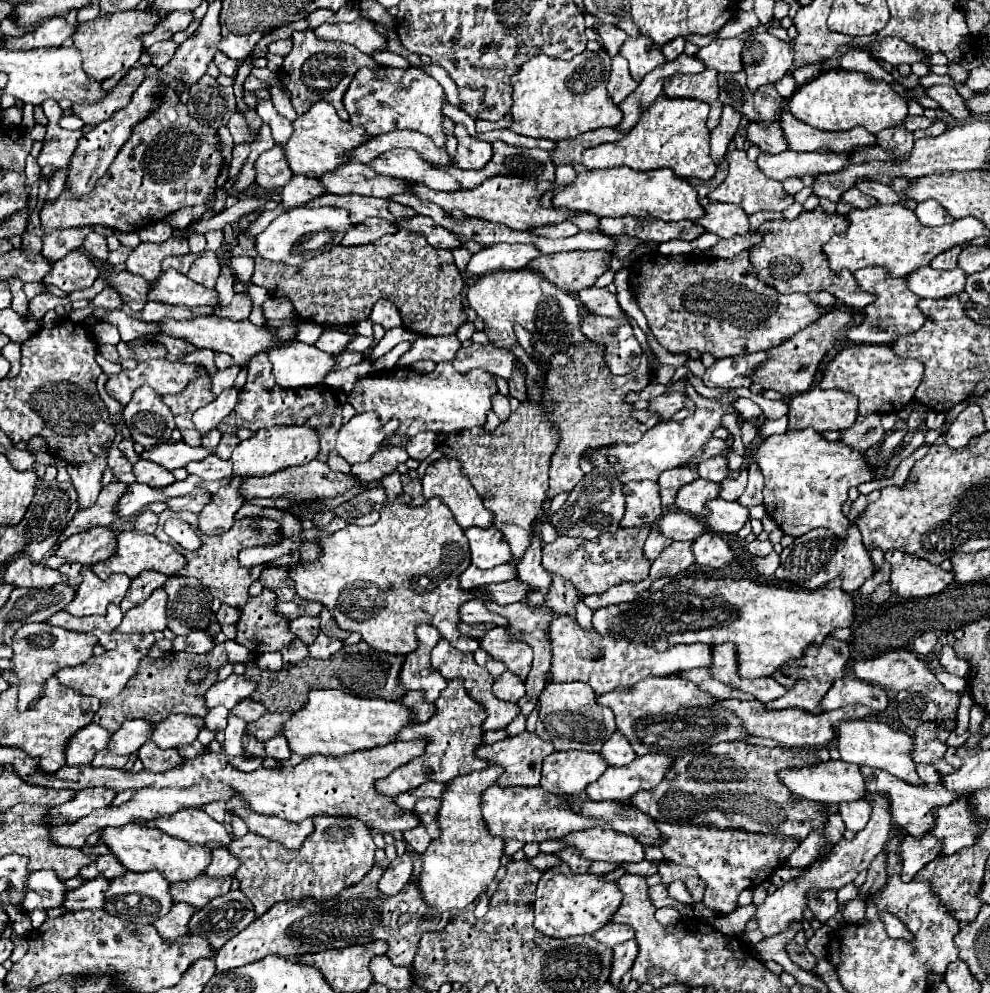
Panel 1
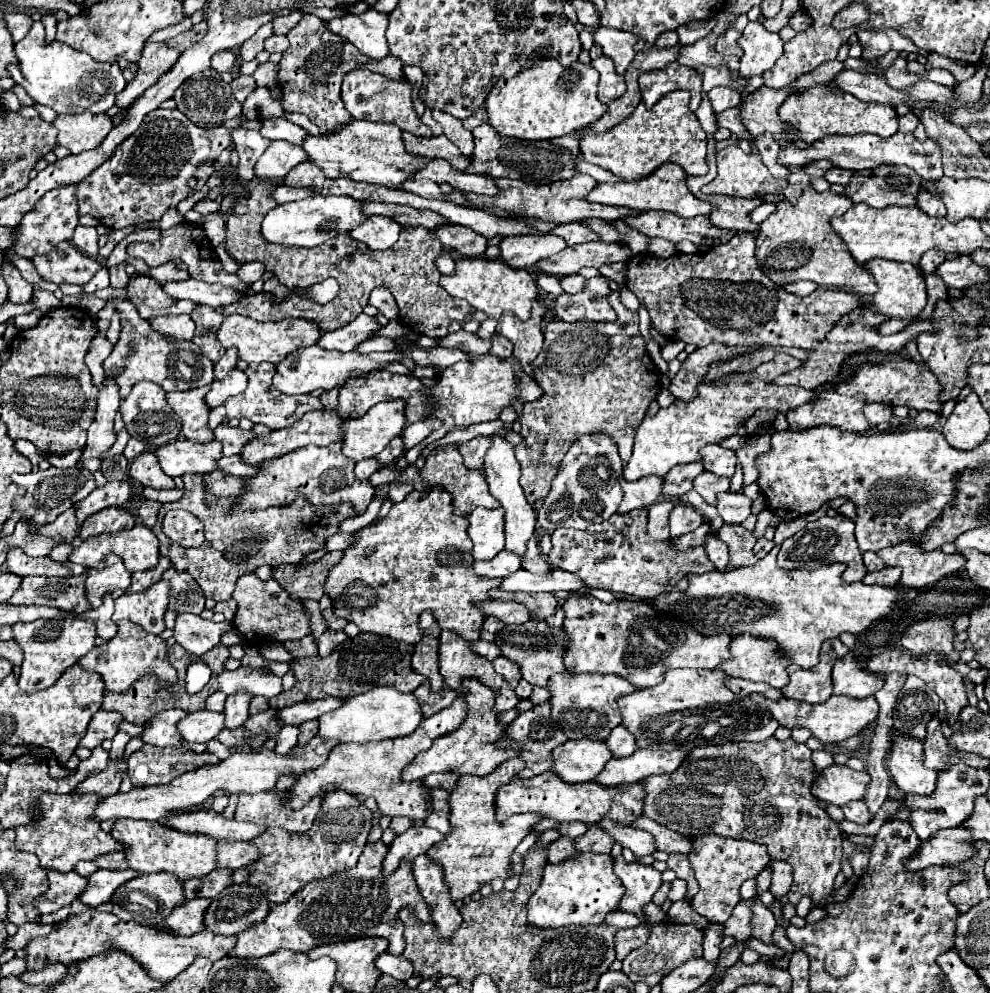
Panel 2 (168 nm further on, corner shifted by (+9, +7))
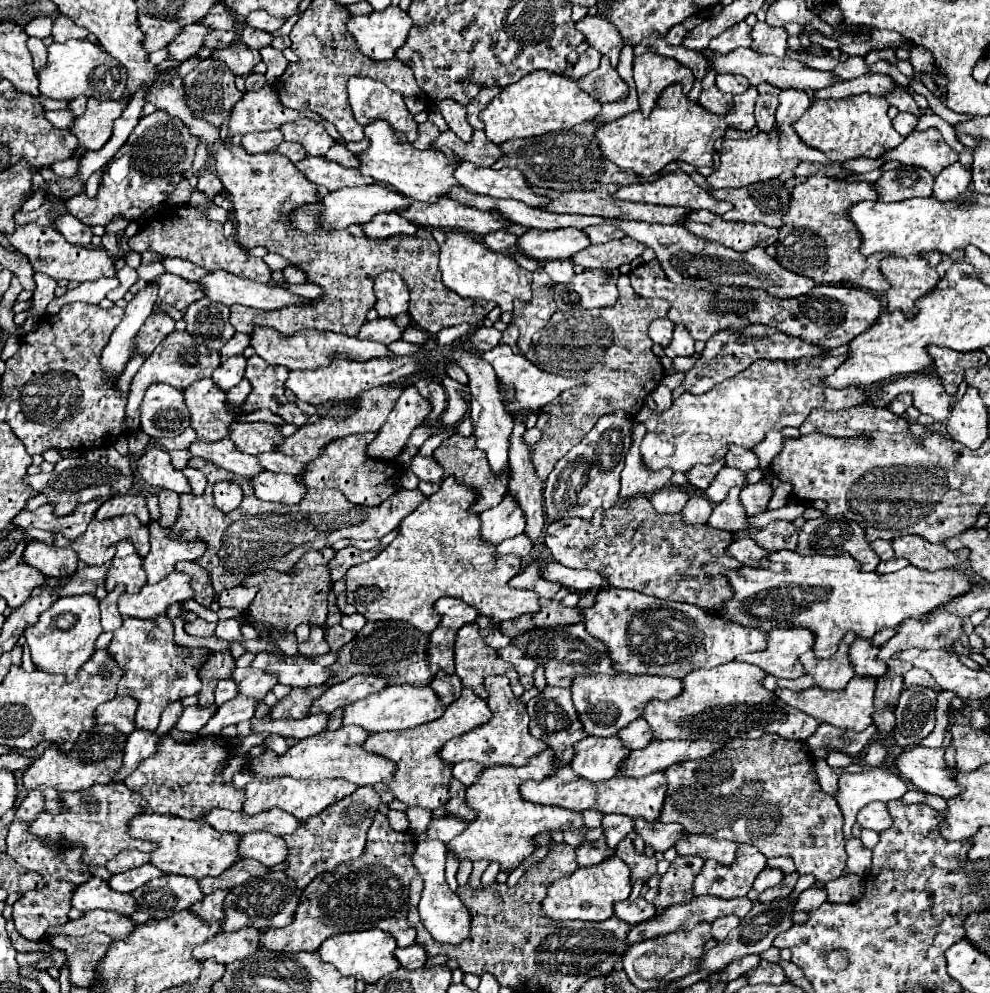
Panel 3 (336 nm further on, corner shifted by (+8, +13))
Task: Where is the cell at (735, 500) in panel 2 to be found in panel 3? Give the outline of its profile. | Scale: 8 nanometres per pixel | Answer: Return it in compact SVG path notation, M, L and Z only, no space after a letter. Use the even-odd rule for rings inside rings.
M755 483L755 485L747 485L745 489L741 489L739 501L747 515L755 515L767 507L767 501L771 499L771 495L773 493L771 493L769 483Z

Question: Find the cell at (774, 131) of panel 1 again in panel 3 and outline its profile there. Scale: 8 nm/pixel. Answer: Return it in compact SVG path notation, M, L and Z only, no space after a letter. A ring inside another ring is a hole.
M711 87L699 95L699 103L713 115L727 115L733 107L733 97L721 93L717 87Z

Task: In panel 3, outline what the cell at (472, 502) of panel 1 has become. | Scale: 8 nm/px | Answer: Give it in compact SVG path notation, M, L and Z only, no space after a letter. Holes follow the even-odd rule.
M451 435L451 437L447 437L435 449L433 459L437 459L437 463L443 467L445 475L453 475L459 483L469 485L477 493L477 501L469 507L471 513L481 513L483 509L489 509L493 505L499 505L501 503L501 497L505 497L505 493L507 493L509 475L493 477L493 473L489 469L489 463L485 461L485 453L481 453L481 449L477 449L477 445L473 441L473 435L471 437L463 437L463 435Z

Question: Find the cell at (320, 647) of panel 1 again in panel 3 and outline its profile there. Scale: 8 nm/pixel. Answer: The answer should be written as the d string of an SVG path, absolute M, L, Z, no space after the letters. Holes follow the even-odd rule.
M333 625L333 627L325 629L325 641L329 643L331 651L337 651L341 645L349 643L353 637L355 637L355 633L353 633L353 631L343 629L341 625Z

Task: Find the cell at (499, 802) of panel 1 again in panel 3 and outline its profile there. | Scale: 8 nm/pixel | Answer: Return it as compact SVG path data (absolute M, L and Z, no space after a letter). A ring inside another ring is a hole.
M567 765L567 767L559 767L545 781L525 781L519 787L519 793L529 803L557 805L557 807L565 807L571 811L595 809L601 813L623 813L629 817L643 817L645 821L657 821L661 807L663 807L663 799L665 799L665 789L667 789L667 783L665 783L663 773L651 773L649 777L641 777L641 779L617 775L609 781L593 783L589 779L575 775L573 769Z

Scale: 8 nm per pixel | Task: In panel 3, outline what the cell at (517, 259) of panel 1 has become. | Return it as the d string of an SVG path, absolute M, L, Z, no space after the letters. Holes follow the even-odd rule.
M527 229L523 235L517 237L517 249L539 261L557 261L569 259L577 251L589 247L589 239L579 229L555 229L555 231L541 231L541 229Z

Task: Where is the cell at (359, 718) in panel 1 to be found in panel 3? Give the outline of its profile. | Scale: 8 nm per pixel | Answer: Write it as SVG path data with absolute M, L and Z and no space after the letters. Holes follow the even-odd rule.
M387 685L379 693L371 693L369 697L355 701L343 709L343 725L359 725L369 733L379 731L399 731L411 729L429 721L435 721L443 715L443 705L431 687L411 687L411 685Z

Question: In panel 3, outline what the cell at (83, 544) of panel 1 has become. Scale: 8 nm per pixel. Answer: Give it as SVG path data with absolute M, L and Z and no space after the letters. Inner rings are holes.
M127 493L127 495L117 495L107 499L95 513L95 519L111 519L117 515L135 515L141 523L149 523L149 511L147 511L147 501L143 495L137 493Z

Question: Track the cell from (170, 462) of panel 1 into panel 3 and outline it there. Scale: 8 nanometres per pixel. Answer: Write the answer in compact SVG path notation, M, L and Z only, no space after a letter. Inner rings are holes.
M229 437L215 441L215 443L207 443L207 441L197 439L189 445L189 453L193 457L213 461L213 465L219 465L221 469L227 469L227 471L241 475L241 477L253 477L263 471L263 467L257 463L257 459L253 455L239 453Z

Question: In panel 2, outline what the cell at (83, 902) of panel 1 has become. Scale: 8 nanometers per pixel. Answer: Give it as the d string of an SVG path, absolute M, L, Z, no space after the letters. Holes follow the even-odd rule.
M98 869L96 873L92 873L88 877L88 887L84 891L84 895L80 897L82 903L90 905L90 907L98 907L106 901L110 901L110 897L114 895L114 891L124 885L126 881L138 877L138 873L134 869L126 869L126 871L106 871L106 869Z

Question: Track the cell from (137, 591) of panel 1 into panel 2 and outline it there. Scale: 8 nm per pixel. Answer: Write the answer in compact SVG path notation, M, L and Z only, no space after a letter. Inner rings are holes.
M160 557L160 563L154 567L154 569L148 569L148 571L136 571L132 573L132 587L128 591L146 591L148 587L152 587L154 583L158 583L162 579L162 573L166 569L170 569L172 563L168 557Z

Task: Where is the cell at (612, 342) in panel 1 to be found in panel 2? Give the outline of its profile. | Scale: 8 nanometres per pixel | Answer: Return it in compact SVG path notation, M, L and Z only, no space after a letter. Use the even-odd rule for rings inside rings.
M598 275L588 279L584 289L576 295L560 295L554 301L554 313L562 321L614 321L616 313L608 303L608 295L612 293L608 281Z

